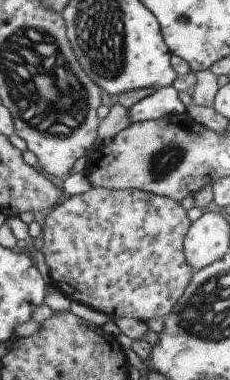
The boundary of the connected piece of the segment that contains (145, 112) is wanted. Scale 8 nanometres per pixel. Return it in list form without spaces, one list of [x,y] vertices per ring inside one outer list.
[[[168,85],[146,95],[126,109],[131,122],[163,119],[168,115],[184,113],[185,106],[178,99],[176,92],[174,87]]]

